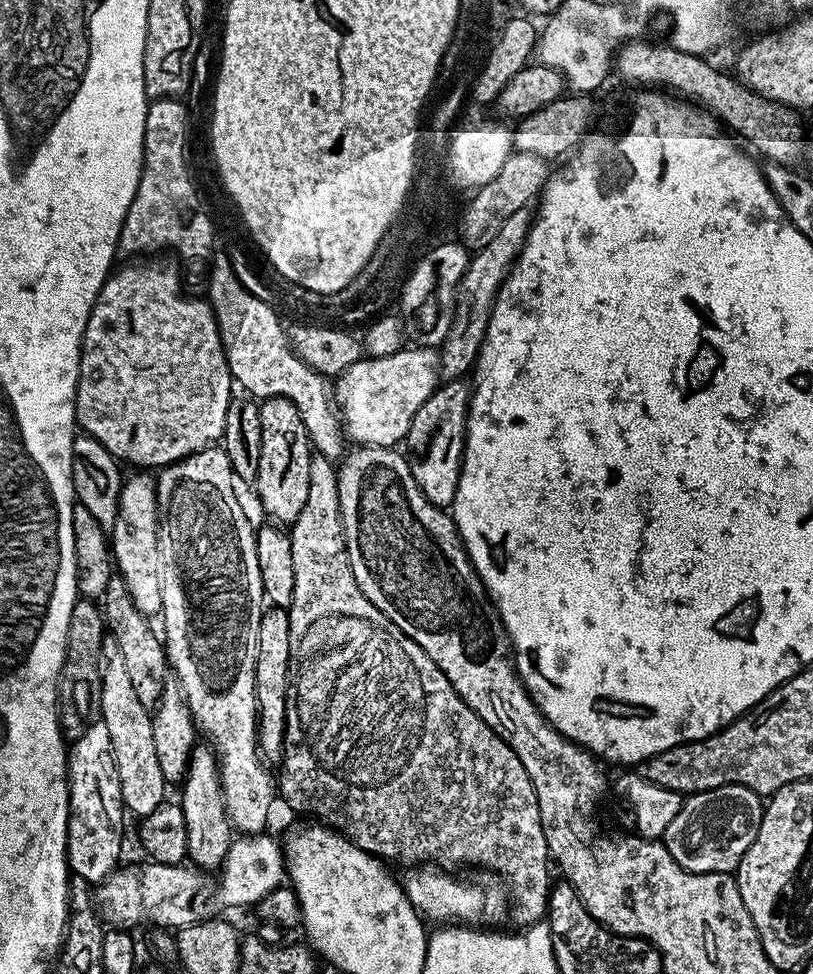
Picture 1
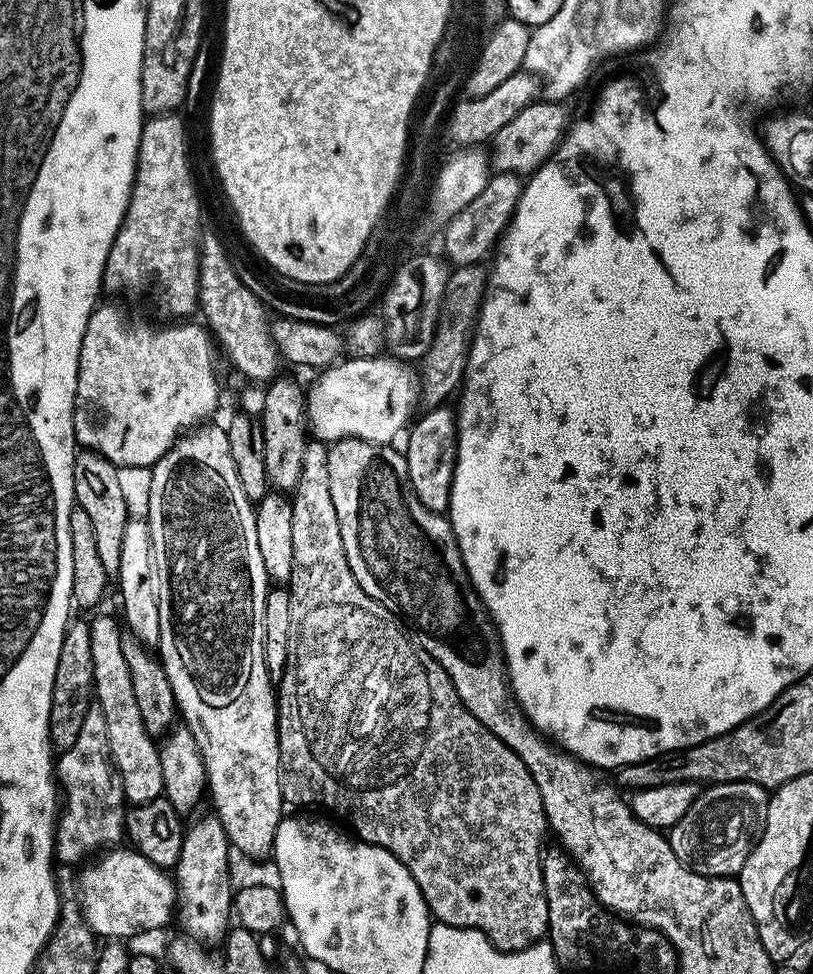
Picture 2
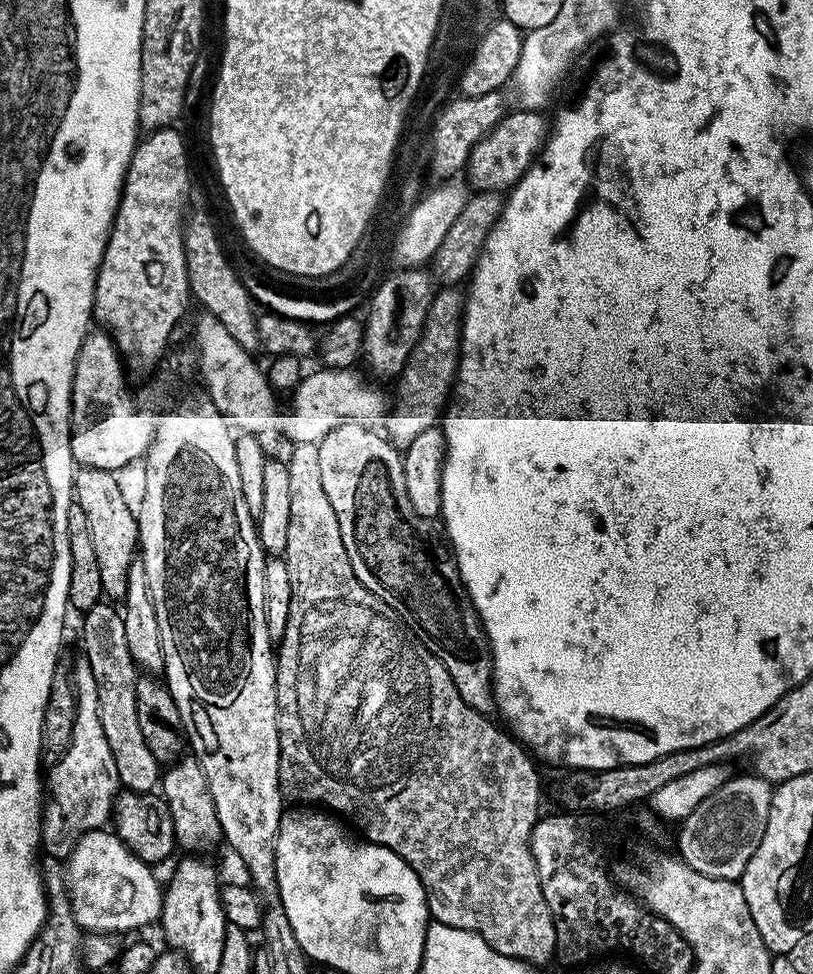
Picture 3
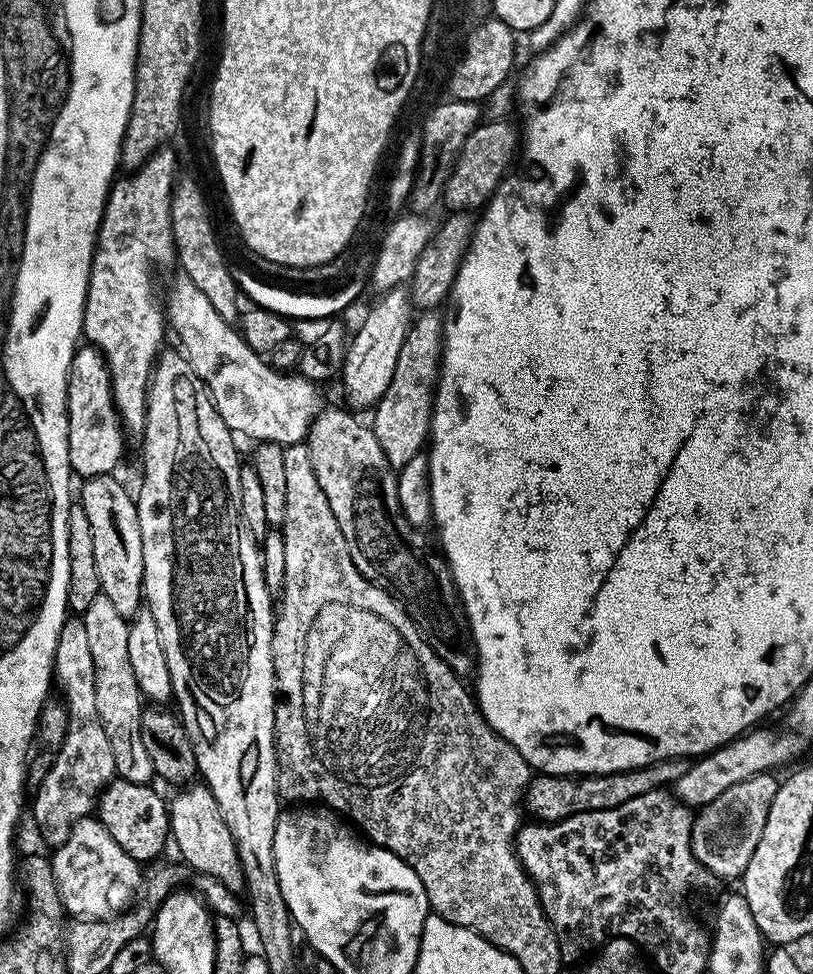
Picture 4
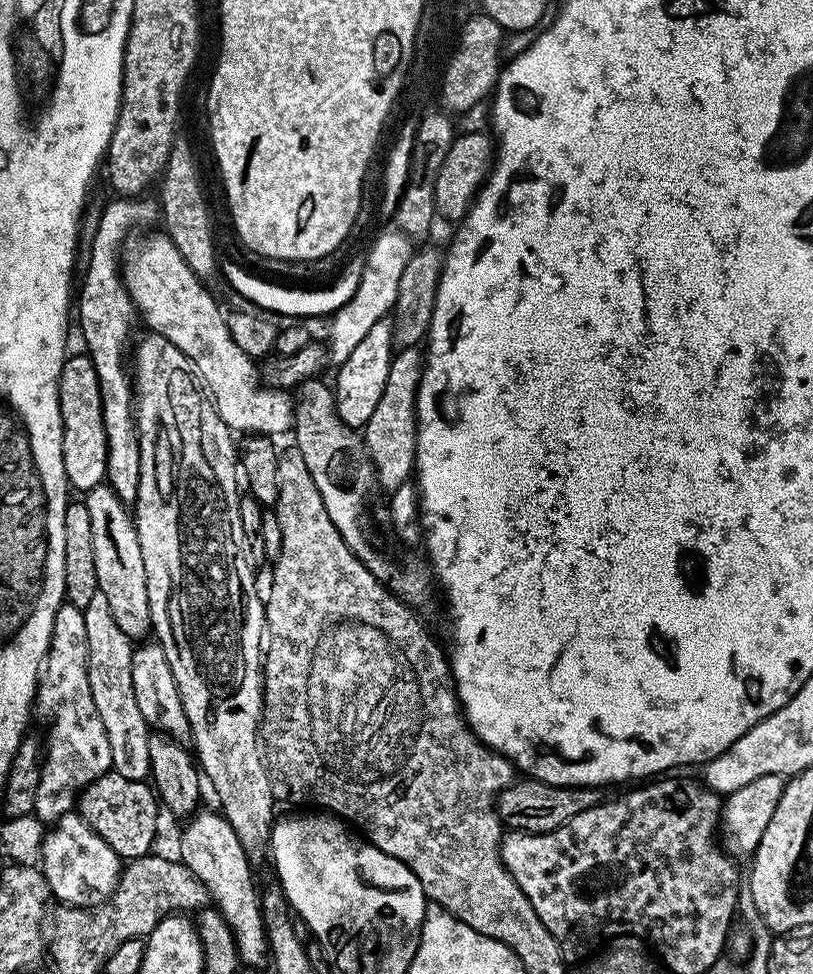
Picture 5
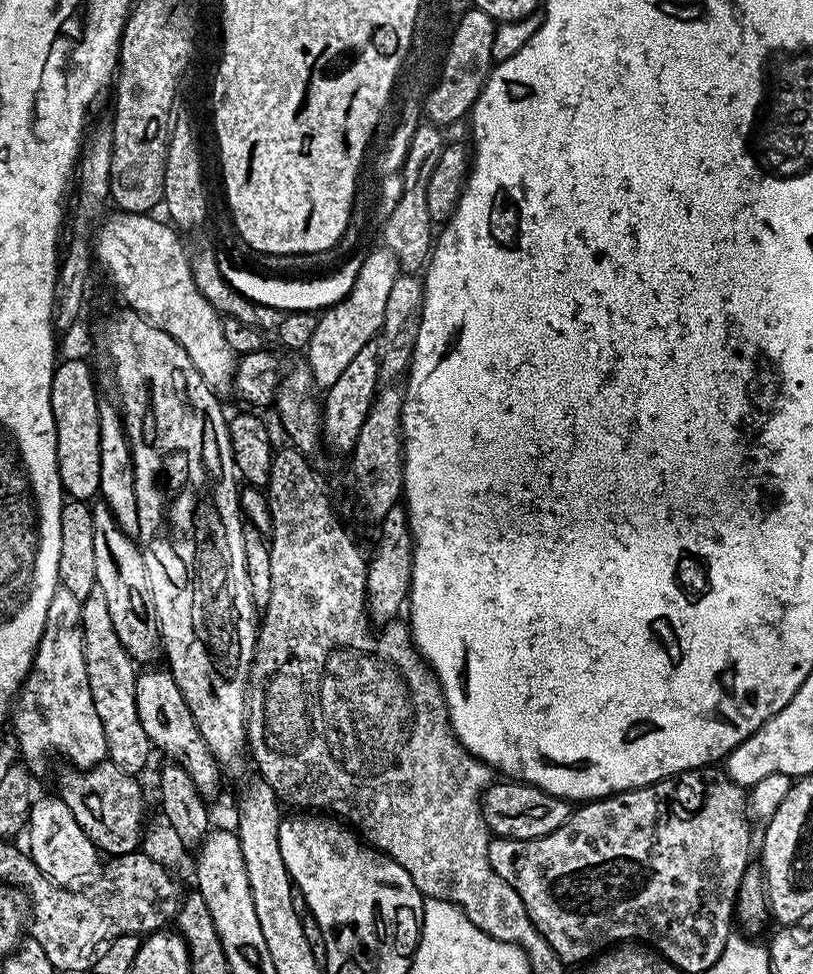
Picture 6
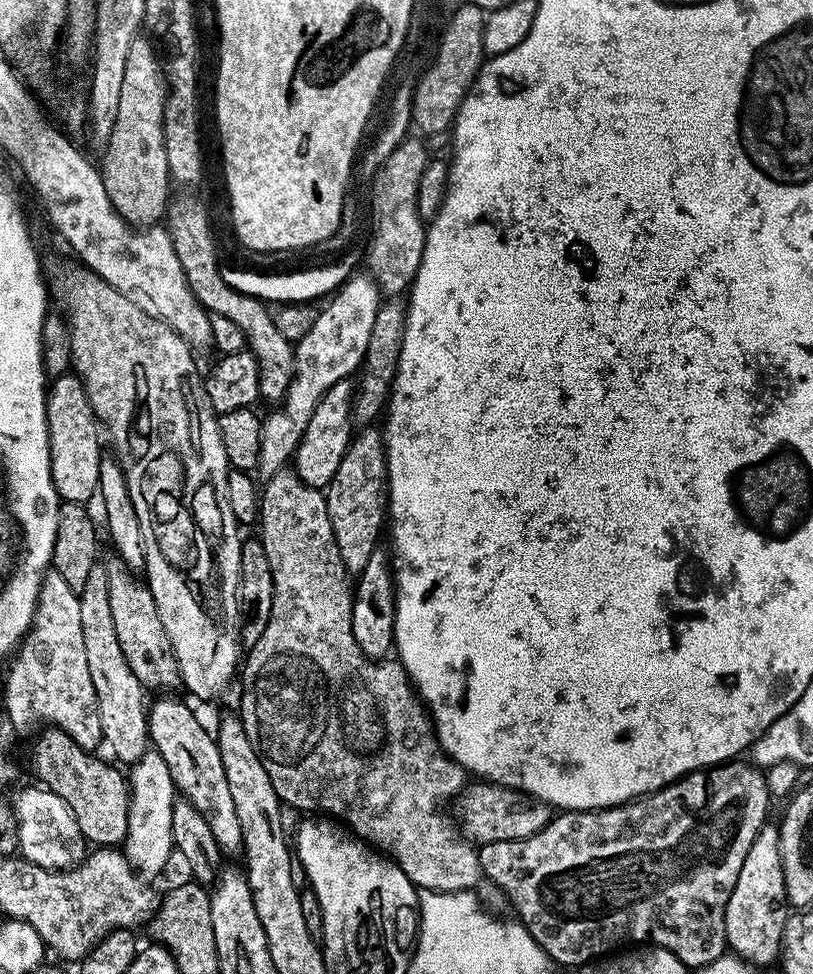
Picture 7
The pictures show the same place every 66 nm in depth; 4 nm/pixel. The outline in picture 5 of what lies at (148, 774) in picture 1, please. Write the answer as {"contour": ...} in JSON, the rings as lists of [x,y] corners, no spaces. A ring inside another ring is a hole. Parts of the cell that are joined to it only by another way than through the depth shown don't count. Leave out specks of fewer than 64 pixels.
{"contour":[[[96,592],[90,606],[82,611],[86,618],[90,694],[94,694],[98,718],[102,718],[102,726],[106,726],[106,738],[110,738],[112,771],[122,774],[122,778],[127,780],[147,781],[152,771],[148,745],[150,729],[142,718],[142,710],[138,710],[134,681],[130,678],[133,641],[118,627],[118,622],[114,622],[114,614],[110,614],[110,606],[106,603],[106,594]]]}

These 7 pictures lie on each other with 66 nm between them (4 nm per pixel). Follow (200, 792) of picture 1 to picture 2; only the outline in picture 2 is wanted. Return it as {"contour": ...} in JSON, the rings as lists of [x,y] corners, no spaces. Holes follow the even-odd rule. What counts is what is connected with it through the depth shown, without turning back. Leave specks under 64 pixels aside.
{"contour":[[[215,814],[208,816],[197,815],[193,824],[189,823],[184,830],[182,842],[182,854],[178,858],[174,869],[174,883],[176,885],[176,902],[178,905],[178,924],[187,935],[203,942],[208,946],[216,946],[227,937],[230,931],[230,923],[234,916],[234,887],[232,888],[232,876],[228,873],[228,852],[230,845],[228,835],[222,826],[222,822]]]}

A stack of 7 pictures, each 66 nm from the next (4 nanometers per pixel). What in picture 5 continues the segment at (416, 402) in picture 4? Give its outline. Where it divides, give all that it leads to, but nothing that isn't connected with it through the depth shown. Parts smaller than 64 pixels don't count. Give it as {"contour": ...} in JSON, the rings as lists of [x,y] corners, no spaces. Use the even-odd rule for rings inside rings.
{"contour":[[[419,347],[403,348],[392,358],[390,374],[386,374],[386,390],[370,414],[370,422],[362,429],[364,449],[372,459],[376,477],[385,493],[409,483],[416,467],[416,391],[424,373],[424,357]]]}

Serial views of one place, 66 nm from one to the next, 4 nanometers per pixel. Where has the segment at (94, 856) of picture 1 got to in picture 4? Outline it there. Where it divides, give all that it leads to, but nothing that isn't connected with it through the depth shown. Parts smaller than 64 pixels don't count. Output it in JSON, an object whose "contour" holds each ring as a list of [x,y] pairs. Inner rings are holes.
{"contour":[[[65,619],[58,634],[54,684],[57,689],[60,687],[59,695],[68,708],[68,733],[54,766],[50,766],[46,778],[35,789],[33,796],[36,797],[30,800],[32,820],[52,850],[70,838],[70,830],[77,822],[93,815],[101,792],[116,776],[114,750],[110,750],[106,730],[98,718],[98,702],[94,698],[94,657],[90,654],[83,619]]]}

